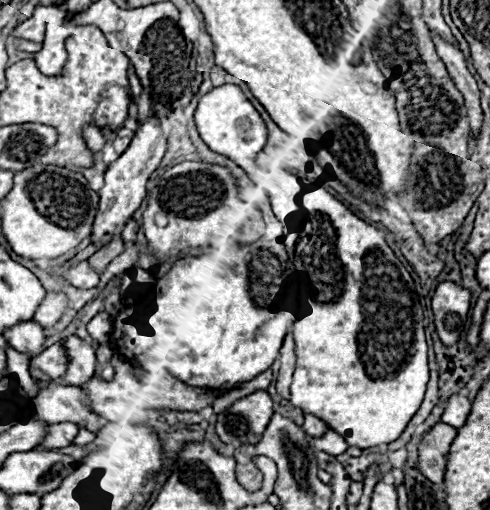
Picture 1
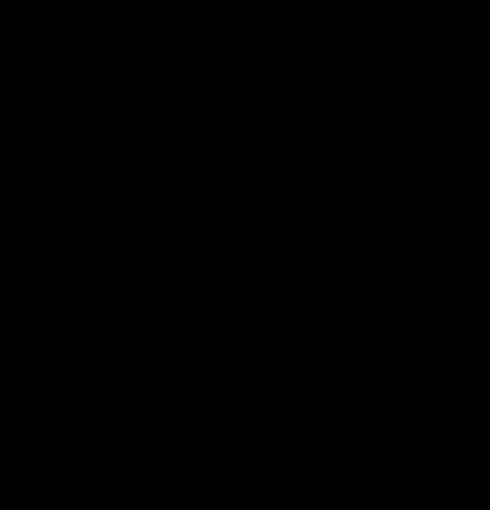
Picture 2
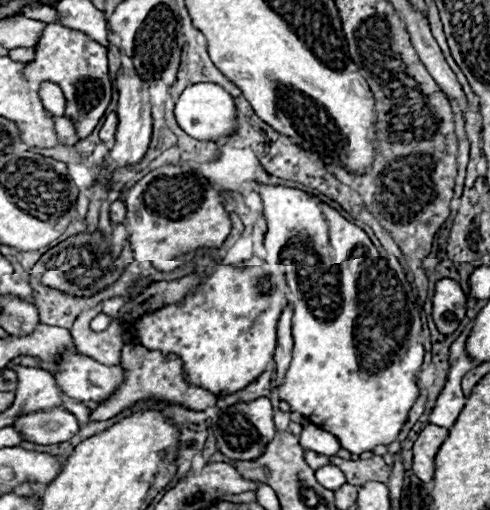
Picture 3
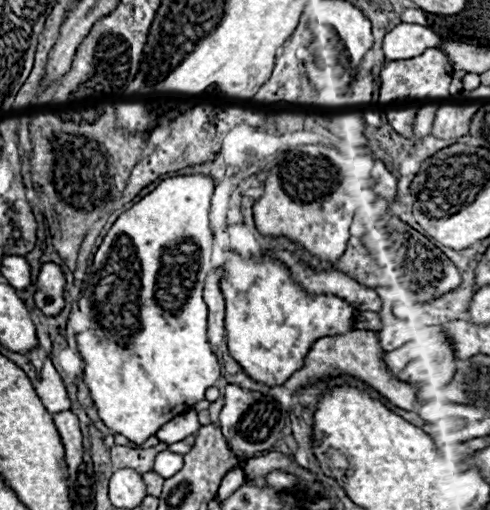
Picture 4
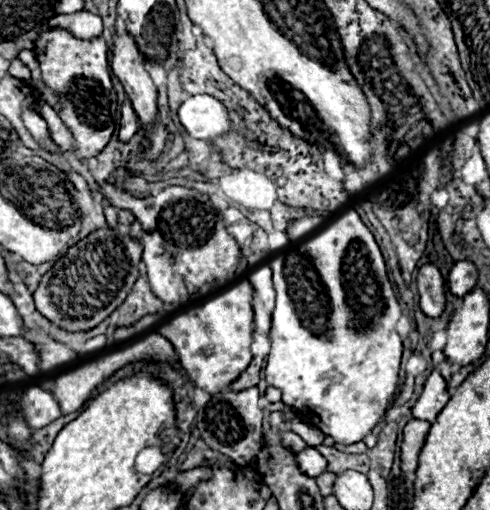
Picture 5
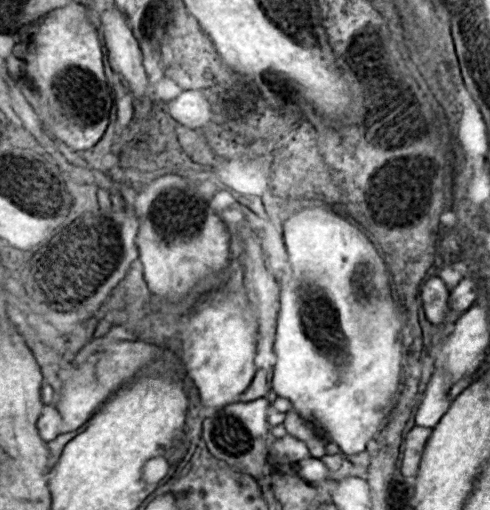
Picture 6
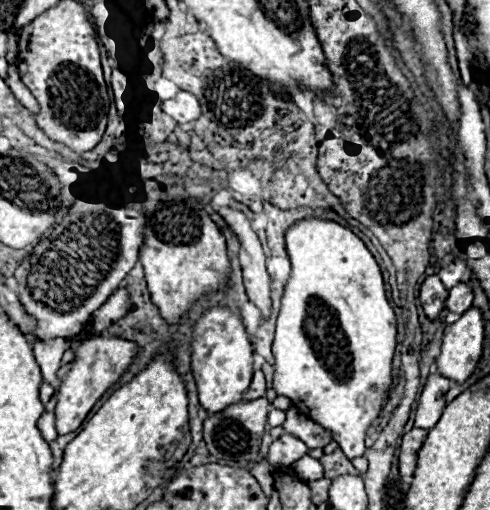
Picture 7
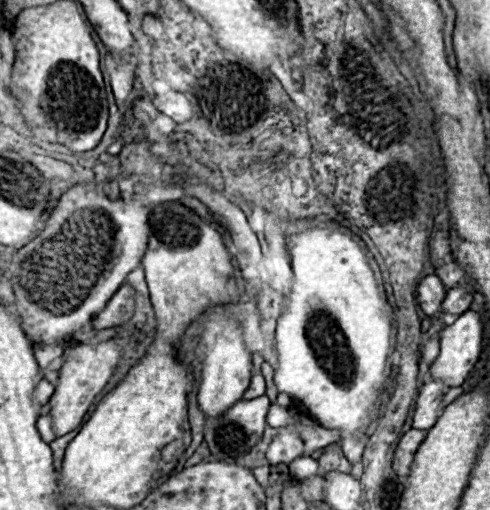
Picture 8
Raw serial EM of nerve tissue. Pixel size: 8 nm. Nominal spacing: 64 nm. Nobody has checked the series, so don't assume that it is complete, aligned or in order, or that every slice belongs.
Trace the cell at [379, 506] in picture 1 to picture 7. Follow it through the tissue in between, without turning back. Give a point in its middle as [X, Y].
[348, 495]

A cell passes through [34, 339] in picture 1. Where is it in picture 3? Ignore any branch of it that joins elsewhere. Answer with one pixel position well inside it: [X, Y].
[17, 318]

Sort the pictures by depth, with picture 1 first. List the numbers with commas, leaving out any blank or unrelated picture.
1, 3, 4, 5, 6, 7, 8

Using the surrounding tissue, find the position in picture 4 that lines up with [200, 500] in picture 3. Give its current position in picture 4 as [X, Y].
[296, 489]

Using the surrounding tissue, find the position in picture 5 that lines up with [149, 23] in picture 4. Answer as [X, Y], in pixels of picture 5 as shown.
[343, 18]

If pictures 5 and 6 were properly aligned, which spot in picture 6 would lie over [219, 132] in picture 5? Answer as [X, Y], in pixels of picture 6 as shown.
[214, 122]

